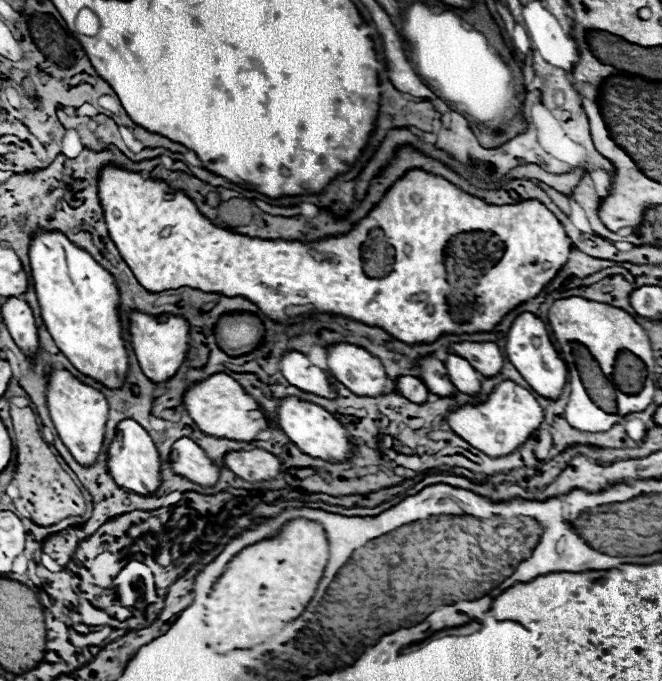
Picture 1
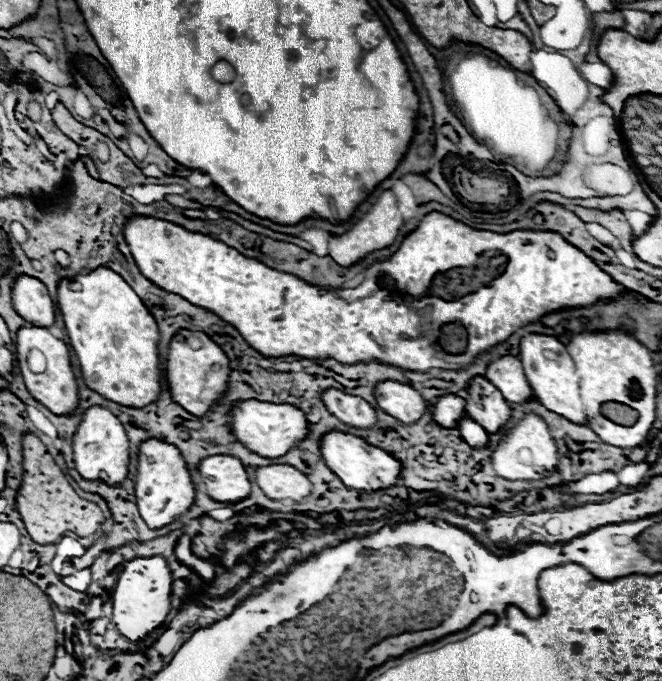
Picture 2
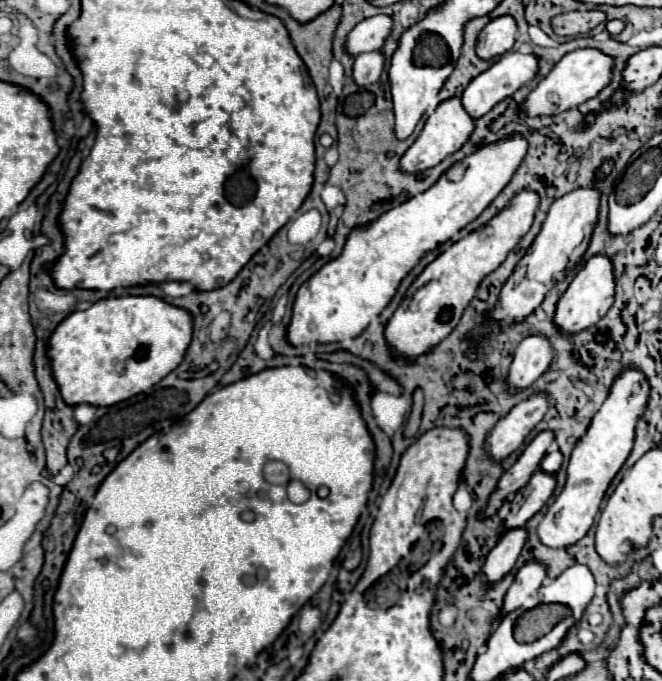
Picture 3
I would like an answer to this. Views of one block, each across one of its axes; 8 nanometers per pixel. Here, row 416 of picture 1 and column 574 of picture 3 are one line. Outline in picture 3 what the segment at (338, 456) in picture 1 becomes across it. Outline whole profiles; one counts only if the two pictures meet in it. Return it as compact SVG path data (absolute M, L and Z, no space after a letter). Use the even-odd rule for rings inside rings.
M592 256L586 266L576 274L576 278L570 282L568 290L562 294L562 298L556 304L554 324L556 330L562 336L572 336L576 332L582 332L596 324L612 306L614 302L614 274L612 274L612 262L606 256Z

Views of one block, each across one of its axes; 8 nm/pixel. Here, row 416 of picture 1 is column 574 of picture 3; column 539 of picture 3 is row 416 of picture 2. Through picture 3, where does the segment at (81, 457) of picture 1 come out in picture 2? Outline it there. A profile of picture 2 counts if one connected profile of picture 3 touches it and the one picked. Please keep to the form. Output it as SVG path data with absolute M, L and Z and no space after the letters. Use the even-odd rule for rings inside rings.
M92 406L86 410L74 440L74 462L76 470L80 472L82 478L86 480L98 480L104 484L122 484L128 476L128 462L130 462L130 442L124 432L124 426L120 420L106 408L102 406Z

